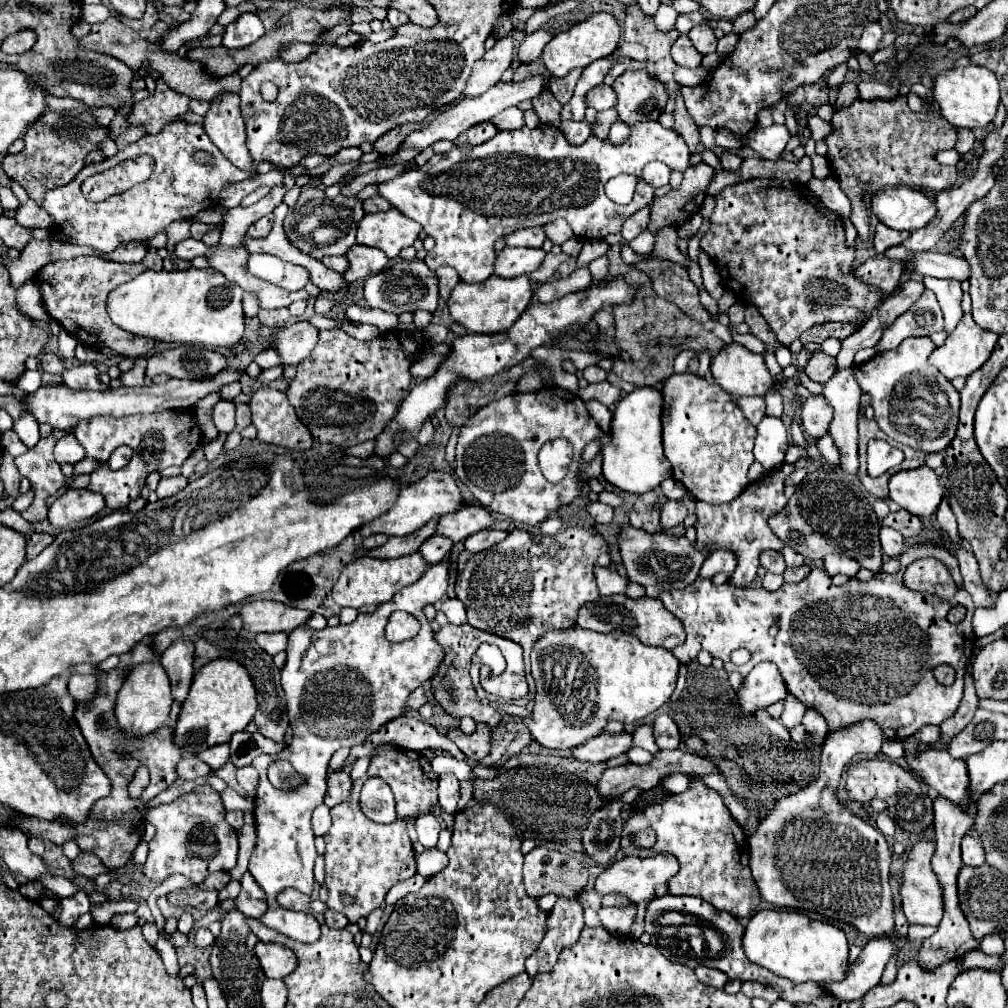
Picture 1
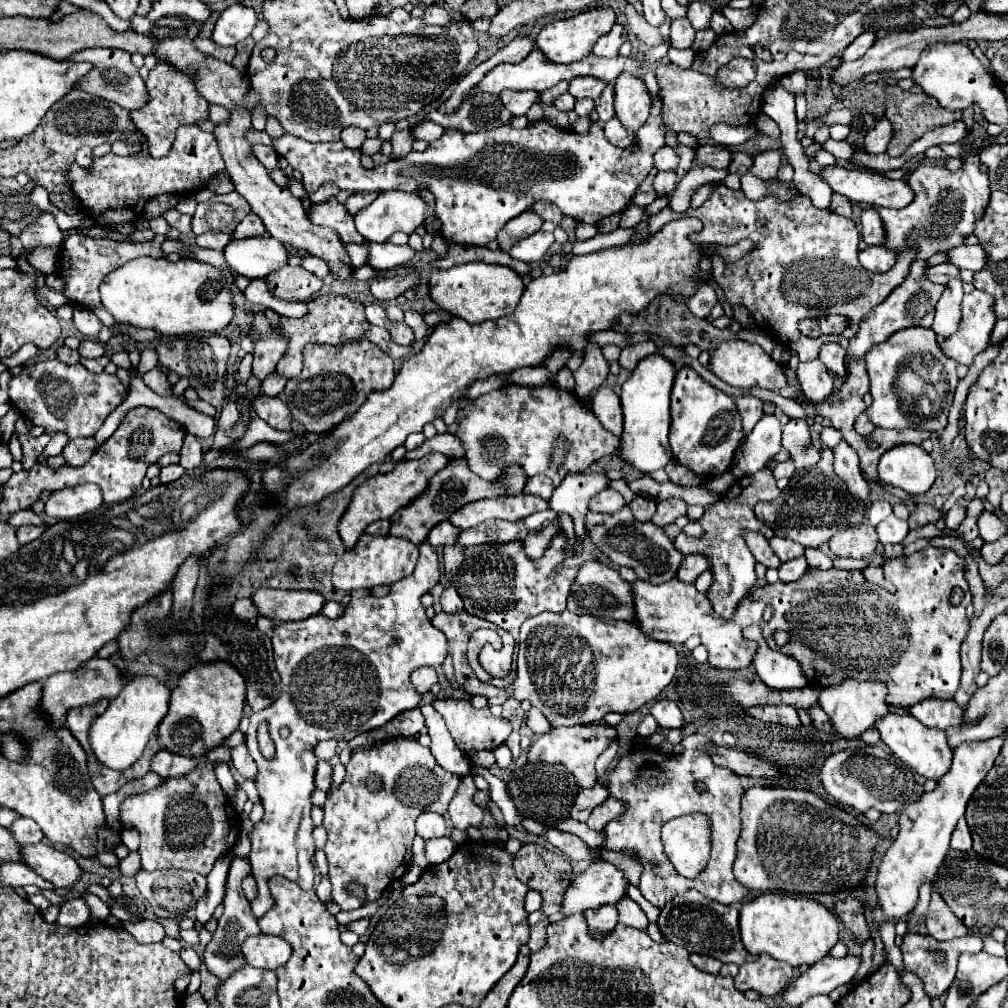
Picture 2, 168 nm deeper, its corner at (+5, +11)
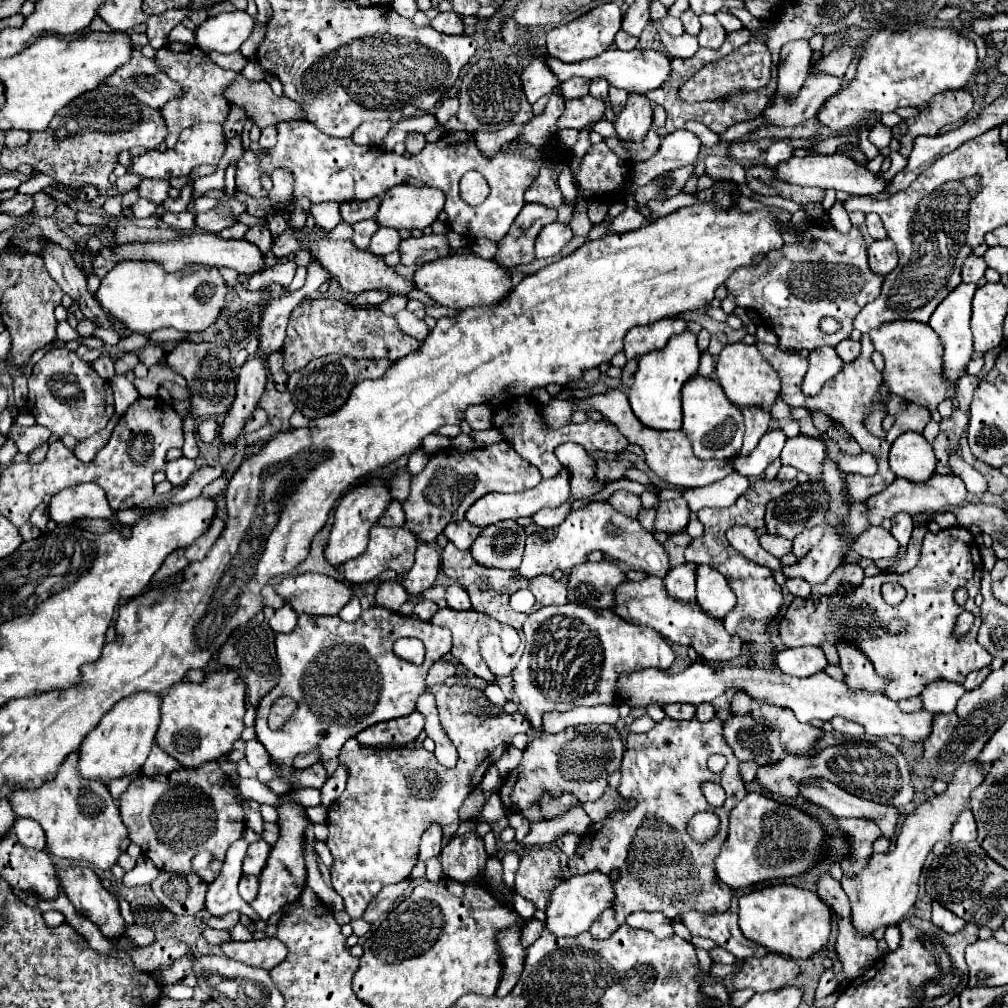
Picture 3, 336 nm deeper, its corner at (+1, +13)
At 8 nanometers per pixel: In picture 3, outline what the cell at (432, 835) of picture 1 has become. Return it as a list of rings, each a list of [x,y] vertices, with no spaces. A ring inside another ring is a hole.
[[[430,827],[420,839],[420,855],[418,855],[418,859],[420,861],[434,859],[434,857],[440,855],[440,849],[442,849],[442,831],[440,831],[440,827]]]

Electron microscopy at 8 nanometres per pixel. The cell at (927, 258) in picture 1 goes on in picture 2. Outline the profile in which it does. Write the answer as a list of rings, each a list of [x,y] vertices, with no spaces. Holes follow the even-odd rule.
[[[958,245],[948,251],[944,251],[948,257],[948,263],[952,263],[958,269],[970,269],[970,271],[980,271],[986,263],[986,253],[980,245]]]

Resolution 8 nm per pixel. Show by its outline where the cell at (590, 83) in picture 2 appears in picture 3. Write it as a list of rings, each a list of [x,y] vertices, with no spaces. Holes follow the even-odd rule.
[[[574,77],[574,79],[568,79],[568,81],[564,83],[564,87],[560,85],[558,91],[560,91],[560,95],[562,95],[564,101],[570,101],[570,99],[578,99],[578,97],[588,95],[588,85],[590,85],[588,79]]]

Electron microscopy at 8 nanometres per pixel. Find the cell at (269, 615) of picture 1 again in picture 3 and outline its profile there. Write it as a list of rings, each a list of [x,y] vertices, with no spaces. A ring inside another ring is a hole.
[[[320,573],[290,575],[274,585],[298,613],[338,615],[338,611],[354,595],[354,585]]]

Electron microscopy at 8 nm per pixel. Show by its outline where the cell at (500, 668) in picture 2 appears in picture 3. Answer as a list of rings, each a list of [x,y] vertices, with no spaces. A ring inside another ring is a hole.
[[[444,607],[444,609],[438,609],[430,621],[434,625],[438,625],[438,627],[446,627],[446,629],[452,631],[452,651],[450,651],[452,657],[456,661],[460,661],[470,673],[474,673],[474,675],[478,675],[478,677],[482,677],[482,679],[486,679],[490,683],[494,681],[494,675],[490,673],[488,665],[484,663],[484,659],[480,655],[478,639],[484,637],[484,635],[498,635],[501,638],[503,651],[509,655],[513,654],[520,644],[518,632],[514,627],[504,625],[504,623],[500,623],[500,621],[488,617],[488,615],[480,615],[480,613],[472,611],[472,609],[470,611],[454,611],[454,609]]]

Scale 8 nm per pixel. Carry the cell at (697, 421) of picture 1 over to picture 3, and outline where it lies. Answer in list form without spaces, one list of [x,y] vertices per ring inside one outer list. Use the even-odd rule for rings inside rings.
[[[694,375],[682,389],[682,409],[684,409],[684,425],[692,449],[700,459],[732,459],[736,451],[740,451],[744,421],[742,413],[736,405],[732,405],[720,383],[714,379],[706,379],[702,375]]]

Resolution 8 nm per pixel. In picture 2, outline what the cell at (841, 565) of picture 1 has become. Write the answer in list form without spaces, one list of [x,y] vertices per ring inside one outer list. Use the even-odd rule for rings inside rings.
[[[868,521],[866,525],[848,527],[840,531],[836,533],[836,537],[832,537],[832,541],[828,541],[830,551],[836,557],[852,557],[852,559],[870,557],[876,551],[876,545],[878,545],[878,537]]]

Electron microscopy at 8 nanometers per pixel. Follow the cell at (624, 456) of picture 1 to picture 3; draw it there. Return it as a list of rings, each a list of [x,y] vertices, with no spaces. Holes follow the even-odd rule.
[[[690,331],[672,337],[664,351],[644,355],[644,359],[638,361],[634,383],[628,389],[628,401],[632,405],[634,415],[652,429],[680,429],[682,427],[680,391],[682,385],[692,375],[698,373],[698,365],[700,365],[700,349],[696,345],[696,335]]]

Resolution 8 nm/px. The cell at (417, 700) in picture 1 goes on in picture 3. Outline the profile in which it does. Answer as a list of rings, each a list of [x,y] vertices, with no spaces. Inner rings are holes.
[[[436,661],[428,675],[426,675],[426,687],[432,687],[432,685],[438,685],[438,683],[444,683],[448,677],[456,675],[456,667],[450,663],[450,661]]]

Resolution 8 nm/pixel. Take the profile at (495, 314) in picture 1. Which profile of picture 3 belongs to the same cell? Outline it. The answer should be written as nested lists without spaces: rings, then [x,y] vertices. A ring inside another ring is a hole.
[[[456,253],[456,255],[448,255],[436,261],[424,263],[416,269],[414,283],[430,299],[452,309],[466,309],[466,307],[478,307],[478,305],[482,307],[482,305],[498,303],[512,289],[510,275],[504,267],[500,267],[494,259],[482,259],[474,253]]]

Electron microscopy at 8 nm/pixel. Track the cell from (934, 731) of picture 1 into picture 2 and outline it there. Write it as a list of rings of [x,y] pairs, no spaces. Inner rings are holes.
[[[922,701],[922,705],[914,705],[910,709],[910,715],[918,719],[922,725],[940,731],[948,731],[950,727],[960,729],[966,723],[964,709],[952,705],[952,701]]]

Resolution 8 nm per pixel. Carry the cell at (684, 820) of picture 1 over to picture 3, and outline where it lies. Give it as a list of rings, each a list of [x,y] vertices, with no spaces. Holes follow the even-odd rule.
[[[666,717],[648,733],[630,733],[620,767],[622,783],[618,795],[626,801],[632,799],[636,805],[628,811],[614,811],[606,819],[588,827],[576,853],[568,857],[570,873],[584,875],[600,871],[610,875],[614,869],[622,871],[622,877],[610,877],[614,889],[612,909],[620,925],[636,911],[660,911],[670,919],[688,911],[702,911],[706,915],[728,911],[732,889],[716,881],[714,859],[728,833],[730,809],[746,795],[738,765],[740,761],[724,743],[722,721],[718,717],[706,723],[700,723],[698,719],[676,721]],[[714,753],[722,753],[728,759],[728,765],[720,775],[710,773],[706,767],[706,759]],[[708,781],[724,787],[728,797],[722,807],[712,807],[702,795],[702,785]],[[700,811],[716,813],[720,829],[704,845],[696,841],[684,843],[682,837],[690,837],[686,823]]]

